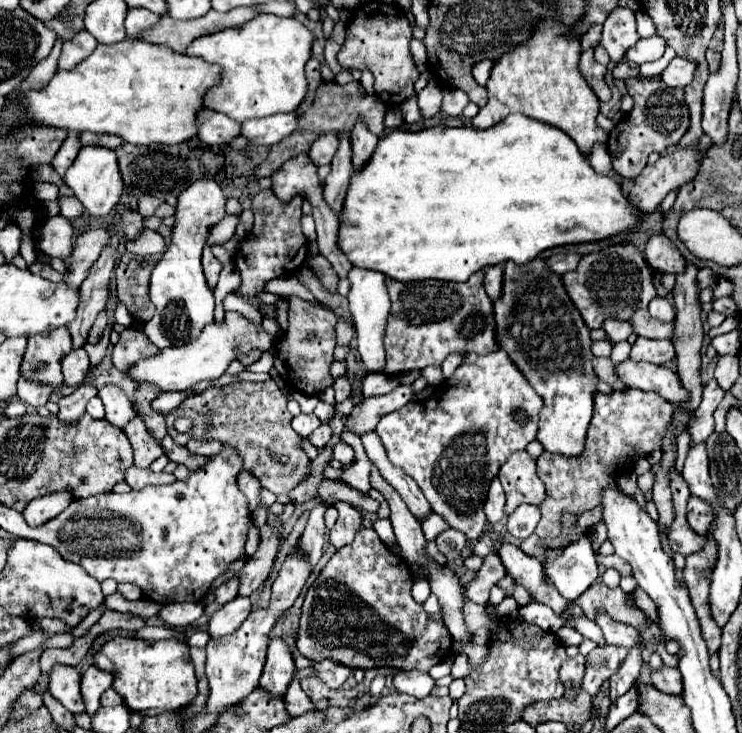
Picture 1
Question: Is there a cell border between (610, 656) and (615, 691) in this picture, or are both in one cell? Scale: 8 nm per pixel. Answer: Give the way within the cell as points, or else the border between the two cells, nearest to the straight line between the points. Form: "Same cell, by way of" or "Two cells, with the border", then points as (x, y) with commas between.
Two cells, with the border (609, 679), (613, 674), (616, 674), (616, 671), (618, 671), (618, 669), (620, 668), (622, 661), (626, 658), (626, 655), (628, 654), (628, 648)

